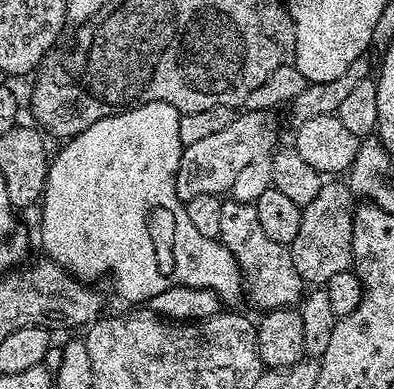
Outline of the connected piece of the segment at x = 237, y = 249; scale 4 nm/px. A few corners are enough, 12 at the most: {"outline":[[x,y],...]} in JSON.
{"outline":[[224,200],[218,240],[245,297],[290,309],[305,296],[290,248],[265,235],[254,204]]}

